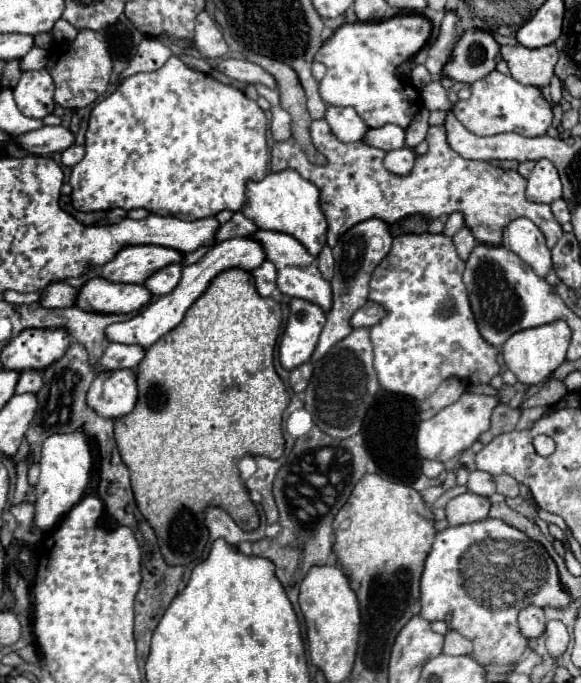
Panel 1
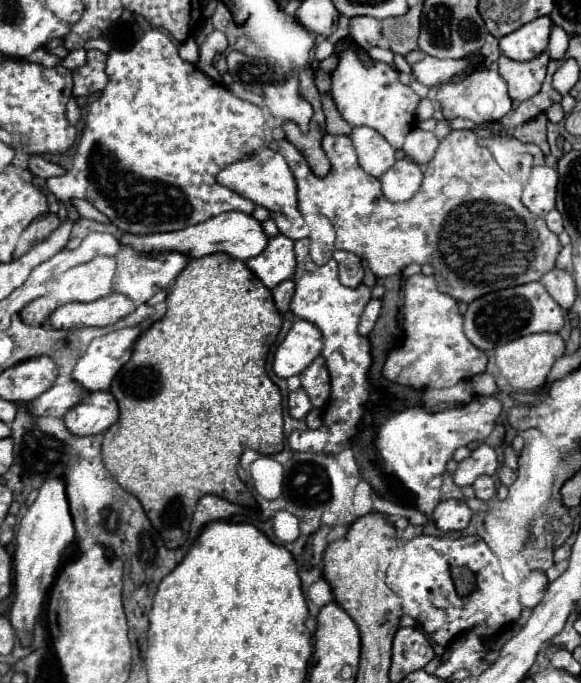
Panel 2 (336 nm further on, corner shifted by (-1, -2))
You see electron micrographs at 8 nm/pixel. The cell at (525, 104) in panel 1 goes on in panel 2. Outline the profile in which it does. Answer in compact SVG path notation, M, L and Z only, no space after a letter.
M477 69L473 73L467 73L457 83L441 85L437 91L437 101L443 107L445 119L465 117L465 119L471 119L475 125L503 119L511 111L511 105L513 105L509 93L507 93L505 79L497 71L491 71L491 69Z

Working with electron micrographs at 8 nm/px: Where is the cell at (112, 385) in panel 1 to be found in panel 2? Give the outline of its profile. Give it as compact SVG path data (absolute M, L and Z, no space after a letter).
M91 391L65 413L65 425L75 435L97 435L119 419L119 405L111 391Z

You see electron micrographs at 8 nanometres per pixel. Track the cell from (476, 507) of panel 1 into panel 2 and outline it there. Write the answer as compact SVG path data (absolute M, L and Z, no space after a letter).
M441 501L433 511L433 519L441 531L463 531L471 521L471 509L465 501Z

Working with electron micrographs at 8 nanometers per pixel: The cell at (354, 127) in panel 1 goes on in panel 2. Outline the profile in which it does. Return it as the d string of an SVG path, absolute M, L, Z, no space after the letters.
M353 127L351 141L359 157L359 165L373 177L381 177L393 163L393 147L371 127Z

